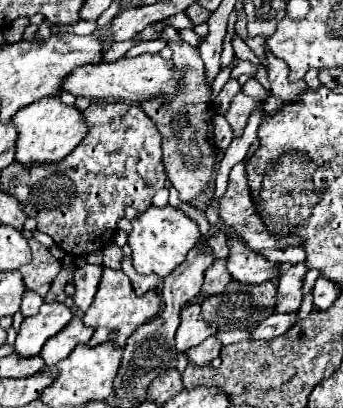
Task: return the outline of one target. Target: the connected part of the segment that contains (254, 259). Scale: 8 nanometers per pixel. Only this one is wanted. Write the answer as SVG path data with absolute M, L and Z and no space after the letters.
M234 241L230 247L228 271L240 283L264 283L278 277L280 265L268 261L260 253L250 251L244 241Z

